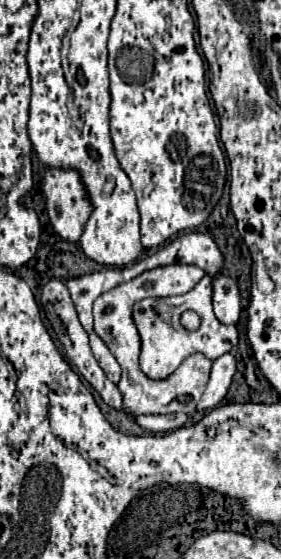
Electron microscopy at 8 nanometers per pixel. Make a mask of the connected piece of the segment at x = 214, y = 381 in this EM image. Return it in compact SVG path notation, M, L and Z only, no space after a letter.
M229 352L219 356L217 360L213 360L213 368L211 368L211 378L207 382L207 390L203 392L203 396L201 396L199 404L197 404L199 412L219 406L219 402L225 398L225 394L227 394L227 390L231 386L233 374L237 371L236 364L235 357Z

